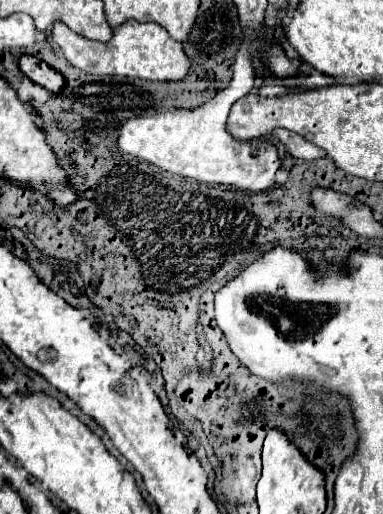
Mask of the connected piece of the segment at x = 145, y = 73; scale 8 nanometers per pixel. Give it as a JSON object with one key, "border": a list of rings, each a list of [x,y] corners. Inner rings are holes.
{"border":[[[127,20],[121,26],[113,28],[113,38],[109,42],[87,40],[71,32],[65,24],[55,22],[51,28],[53,40],[61,46],[65,58],[75,64],[79,70],[89,74],[111,74],[111,76],[127,76],[127,78],[143,78],[143,80],[183,80],[191,62],[183,52],[181,42],[169,38],[167,30],[163,30],[155,22],[137,22]]]}

